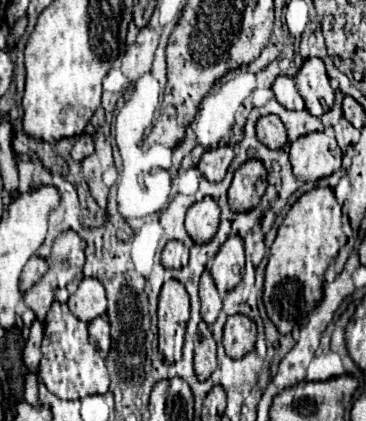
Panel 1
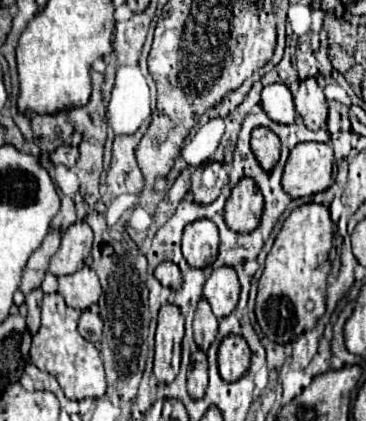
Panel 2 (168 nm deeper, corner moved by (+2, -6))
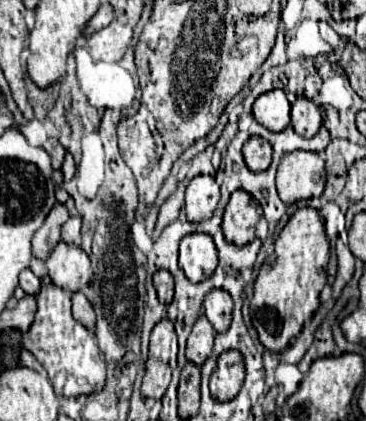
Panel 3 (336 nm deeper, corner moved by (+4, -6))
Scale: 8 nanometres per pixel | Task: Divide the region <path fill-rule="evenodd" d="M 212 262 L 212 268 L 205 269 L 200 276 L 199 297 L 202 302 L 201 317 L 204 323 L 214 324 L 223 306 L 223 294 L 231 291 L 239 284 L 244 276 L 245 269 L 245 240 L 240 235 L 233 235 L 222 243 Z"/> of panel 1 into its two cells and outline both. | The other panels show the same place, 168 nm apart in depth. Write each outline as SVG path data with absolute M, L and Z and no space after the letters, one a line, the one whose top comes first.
M233 235L222 243L210 268L210 274L220 295L231 291L239 284L245 269L245 240Z
M205 269L202 276L200 276L199 297L202 302L201 317L204 323L210 326L214 324L223 306L223 295L218 293L216 284L210 274L210 270Z

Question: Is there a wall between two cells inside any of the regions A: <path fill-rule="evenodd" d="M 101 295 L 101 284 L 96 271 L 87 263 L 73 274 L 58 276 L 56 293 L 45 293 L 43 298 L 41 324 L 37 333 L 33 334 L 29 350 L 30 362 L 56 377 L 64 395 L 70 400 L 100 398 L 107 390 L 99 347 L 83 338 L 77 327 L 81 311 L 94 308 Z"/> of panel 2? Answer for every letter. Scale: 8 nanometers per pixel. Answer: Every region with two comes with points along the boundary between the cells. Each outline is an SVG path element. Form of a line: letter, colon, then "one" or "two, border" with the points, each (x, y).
A: two, border (56, 291), (63, 297), (67, 305), (81, 310)

